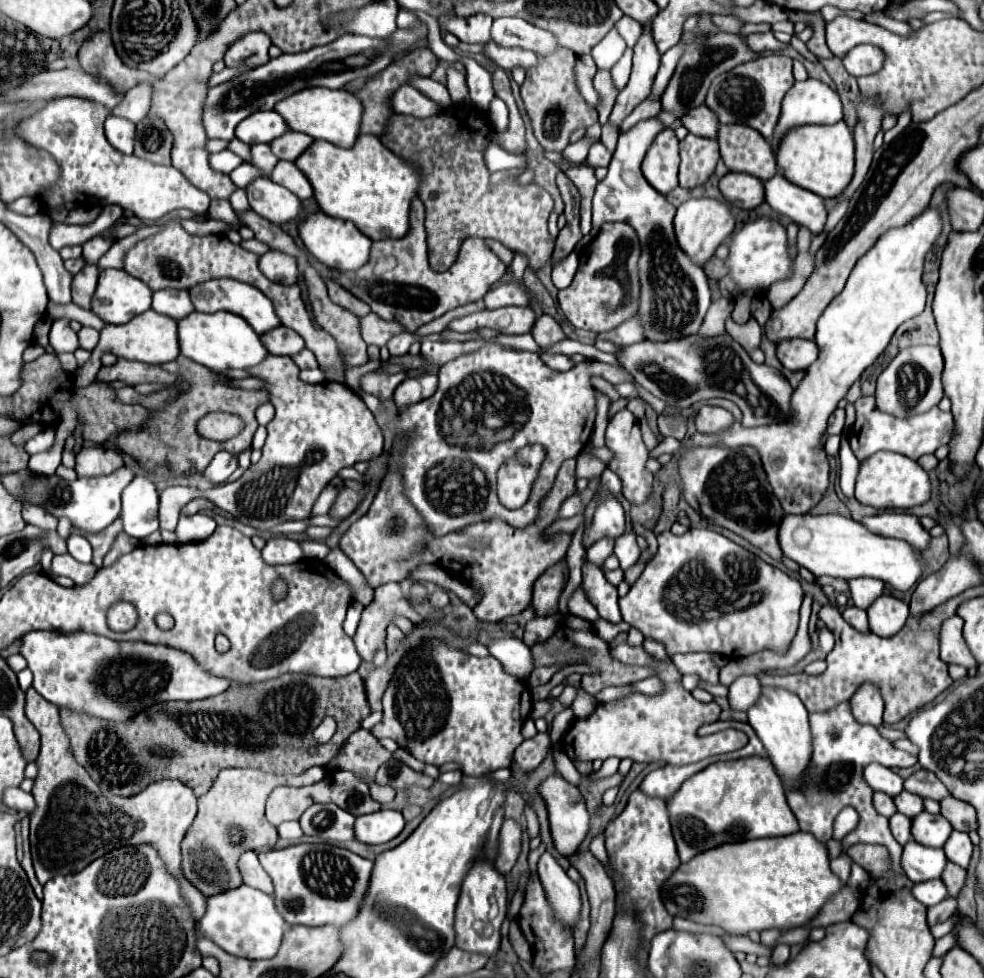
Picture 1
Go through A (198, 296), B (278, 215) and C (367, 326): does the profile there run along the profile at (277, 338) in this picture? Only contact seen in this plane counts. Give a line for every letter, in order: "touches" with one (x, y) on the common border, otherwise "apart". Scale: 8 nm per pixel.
A: touches (270, 329)
B: apart
C: apart

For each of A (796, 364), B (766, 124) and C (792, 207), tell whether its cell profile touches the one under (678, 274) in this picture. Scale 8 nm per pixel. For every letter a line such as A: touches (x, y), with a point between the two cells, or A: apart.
A: apart
B: apart
C: apart

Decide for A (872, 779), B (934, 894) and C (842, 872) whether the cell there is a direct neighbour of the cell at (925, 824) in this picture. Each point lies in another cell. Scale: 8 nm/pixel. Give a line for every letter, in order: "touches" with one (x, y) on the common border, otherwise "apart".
A: apart
B: apart
C: apart

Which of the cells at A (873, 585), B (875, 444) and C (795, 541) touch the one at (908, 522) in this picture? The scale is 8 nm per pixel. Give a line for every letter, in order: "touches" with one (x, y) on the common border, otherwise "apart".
A: apart
B: apart
C: touches (890, 537)

